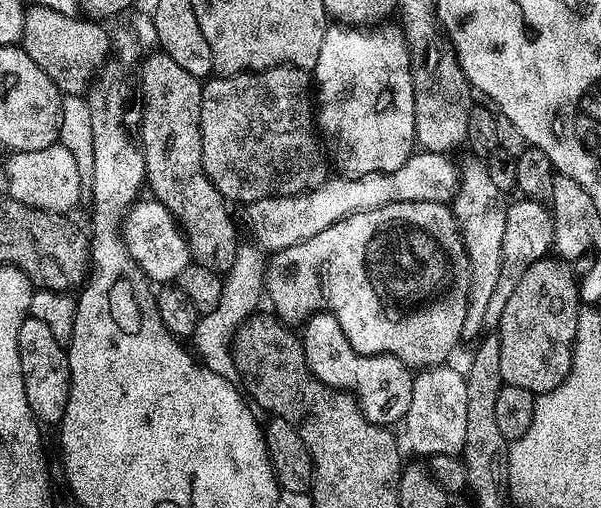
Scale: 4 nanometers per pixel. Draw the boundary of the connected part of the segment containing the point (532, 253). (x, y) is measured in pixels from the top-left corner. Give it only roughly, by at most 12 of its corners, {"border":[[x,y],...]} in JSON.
{"border":[[534,199],[505,208],[503,269],[486,324],[501,322],[519,277],[553,251],[553,212]]}

